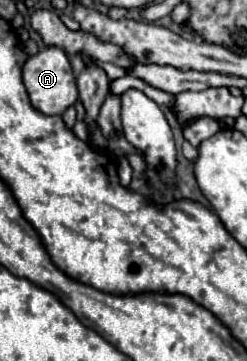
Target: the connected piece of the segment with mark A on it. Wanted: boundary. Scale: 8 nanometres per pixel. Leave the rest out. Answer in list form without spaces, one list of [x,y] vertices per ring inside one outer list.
[[[49,46],[49,48],[37,52],[35,56],[31,56],[25,62],[25,66],[23,66],[23,84],[29,92],[31,104],[37,110],[41,110],[43,114],[63,114],[77,100],[77,86],[75,86],[73,68],[69,64],[67,54],[57,46]]]

